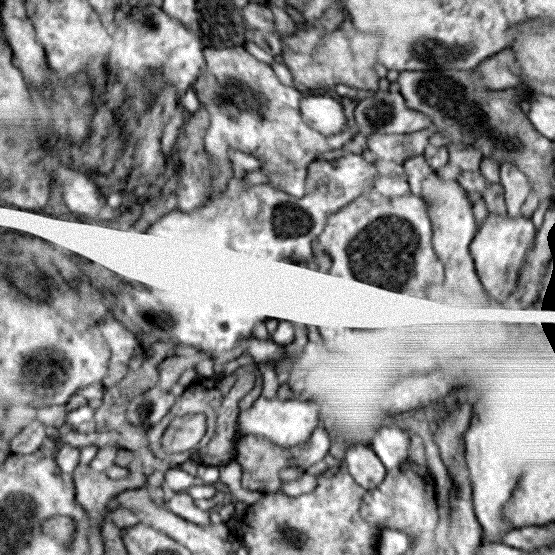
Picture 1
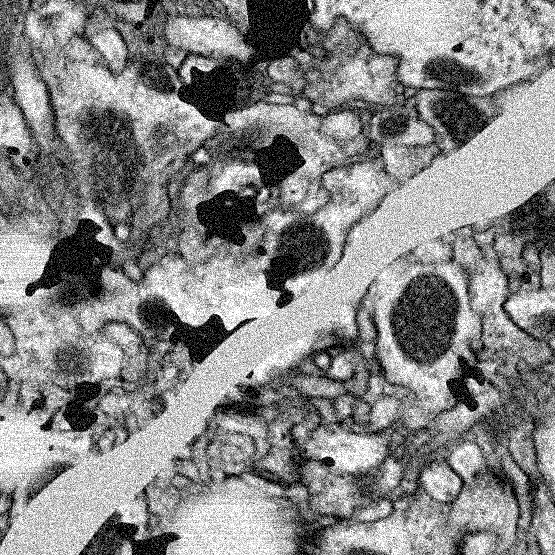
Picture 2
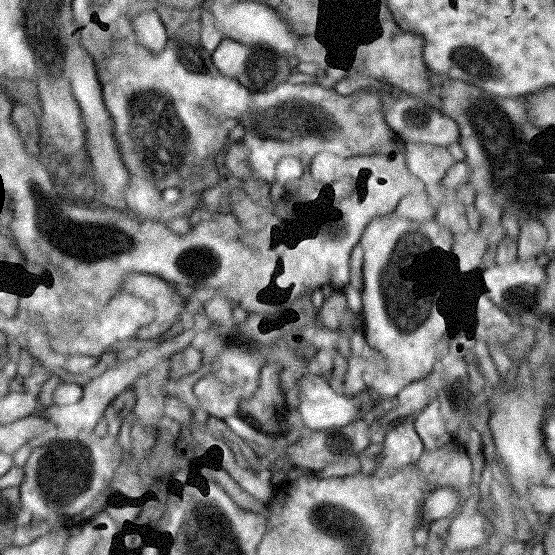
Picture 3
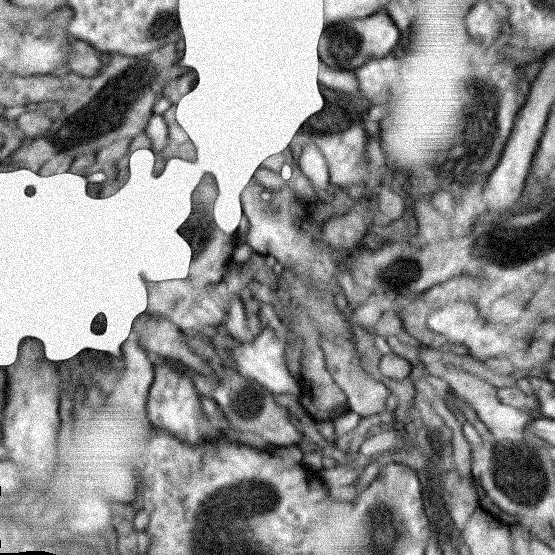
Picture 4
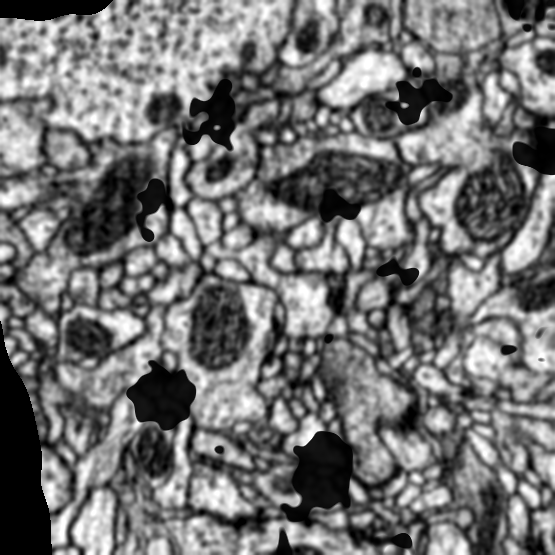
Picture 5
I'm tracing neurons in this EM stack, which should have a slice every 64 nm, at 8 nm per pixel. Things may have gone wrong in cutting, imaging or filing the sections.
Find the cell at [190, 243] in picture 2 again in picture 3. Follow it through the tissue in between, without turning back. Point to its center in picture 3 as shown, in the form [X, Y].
[256, 215]

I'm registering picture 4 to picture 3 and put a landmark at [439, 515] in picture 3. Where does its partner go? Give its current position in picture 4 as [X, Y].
[125, 497]

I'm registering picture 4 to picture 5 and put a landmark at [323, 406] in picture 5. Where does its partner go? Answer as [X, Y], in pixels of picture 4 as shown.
[279, 326]

